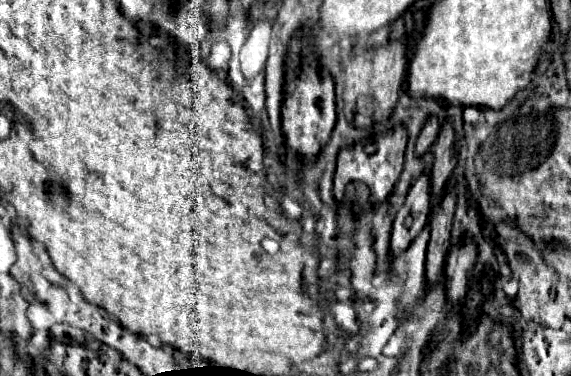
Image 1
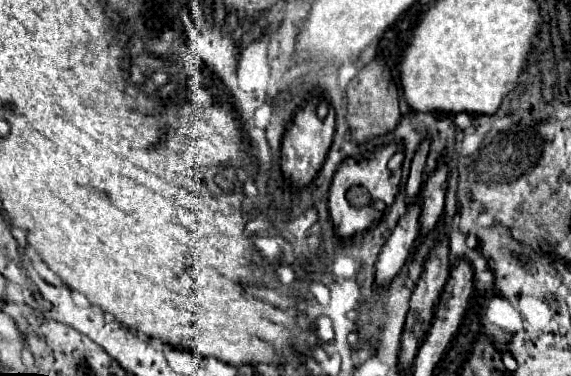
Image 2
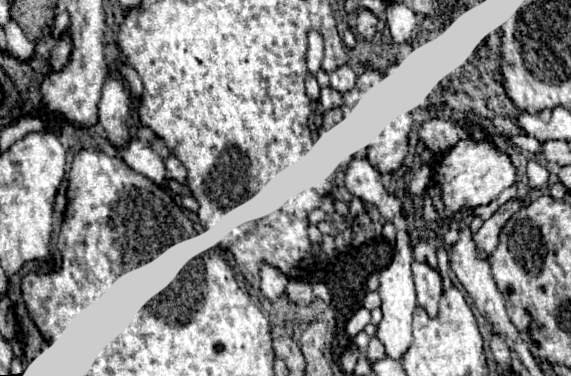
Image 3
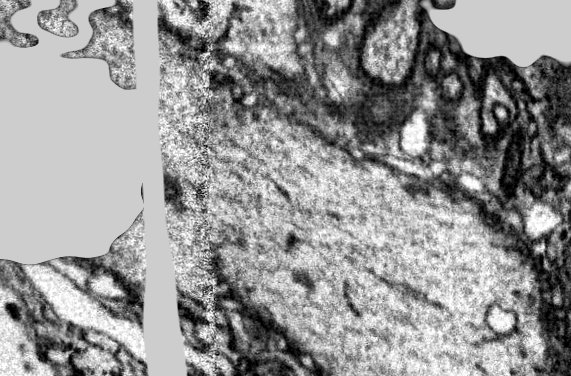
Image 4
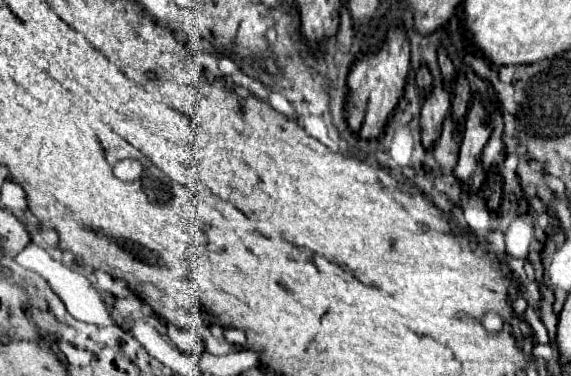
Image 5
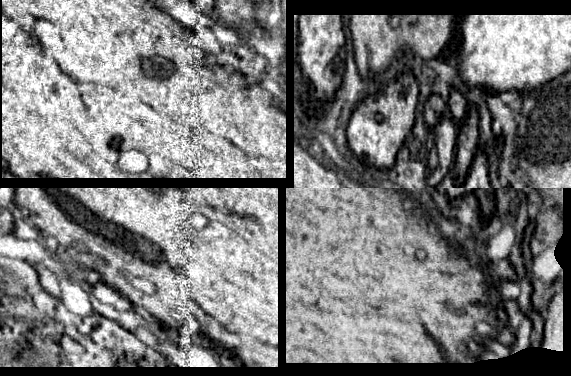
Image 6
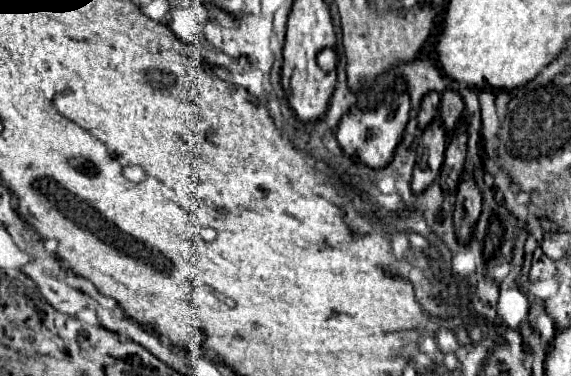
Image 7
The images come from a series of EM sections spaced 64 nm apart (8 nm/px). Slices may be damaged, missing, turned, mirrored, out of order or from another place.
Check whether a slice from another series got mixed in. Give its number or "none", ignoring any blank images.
3

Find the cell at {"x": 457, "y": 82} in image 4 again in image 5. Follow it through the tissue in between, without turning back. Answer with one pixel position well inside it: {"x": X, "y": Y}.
{"x": 436, "y": 106}

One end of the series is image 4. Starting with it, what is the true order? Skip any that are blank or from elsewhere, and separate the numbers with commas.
4, 5, 6, 7, 1, 2

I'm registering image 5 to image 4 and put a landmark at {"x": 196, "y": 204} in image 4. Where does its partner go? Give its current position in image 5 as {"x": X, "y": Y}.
{"x": 187, "y": 205}

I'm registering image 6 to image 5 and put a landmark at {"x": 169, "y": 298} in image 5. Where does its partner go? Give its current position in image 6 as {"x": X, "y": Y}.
{"x": 161, "y": 289}

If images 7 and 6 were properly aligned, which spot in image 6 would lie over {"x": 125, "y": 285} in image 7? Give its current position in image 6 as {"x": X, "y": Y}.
{"x": 117, "y": 276}

